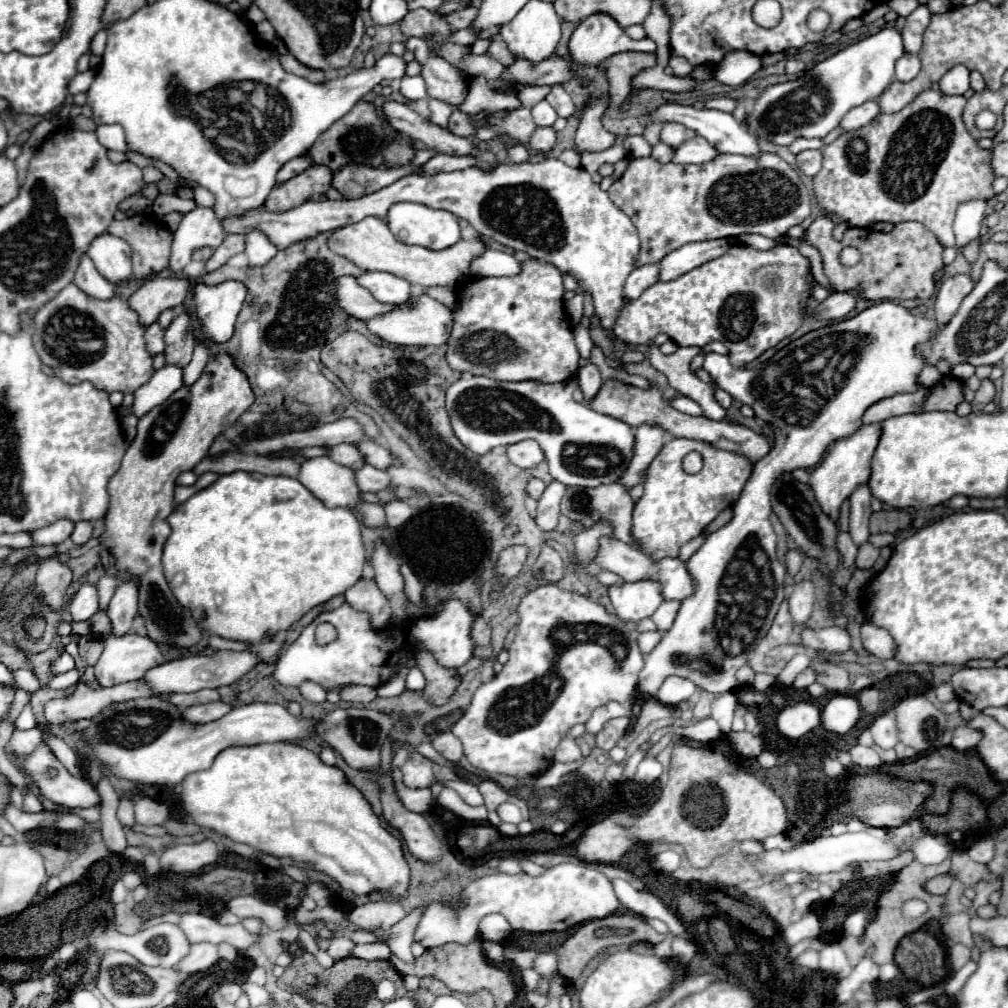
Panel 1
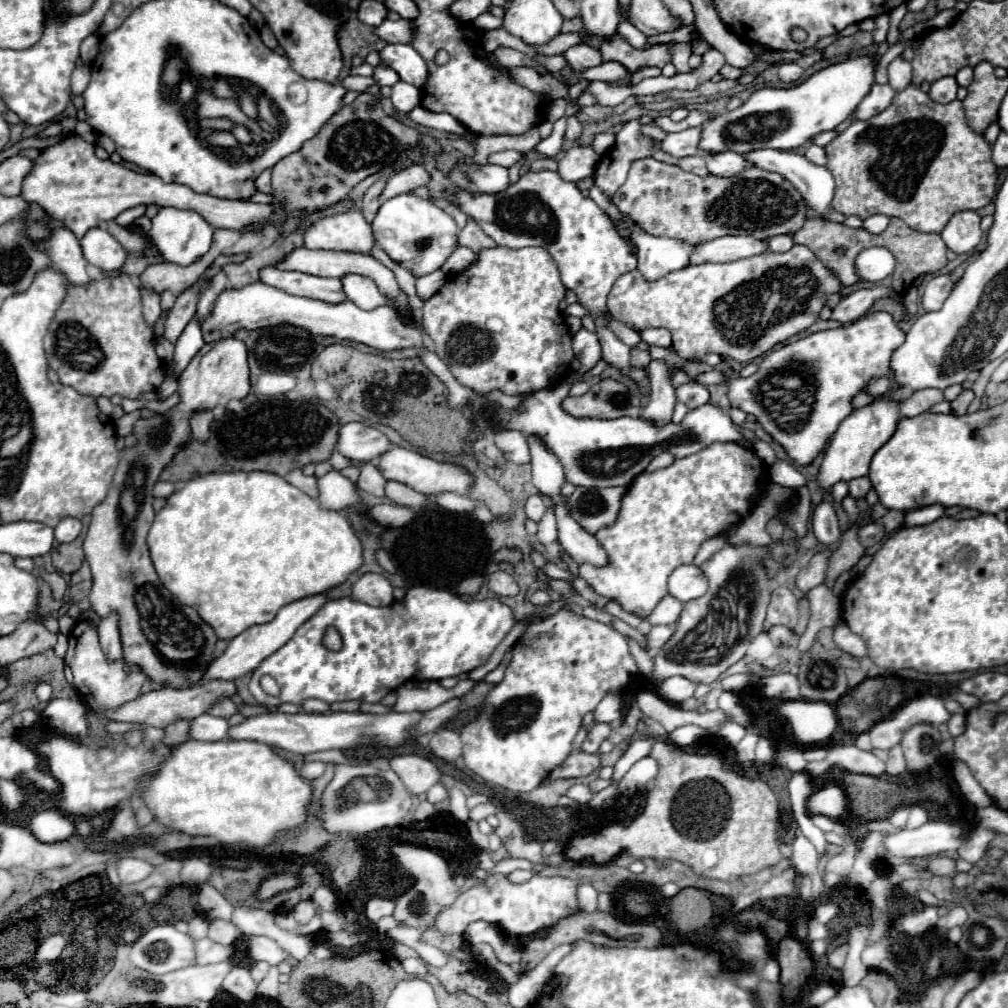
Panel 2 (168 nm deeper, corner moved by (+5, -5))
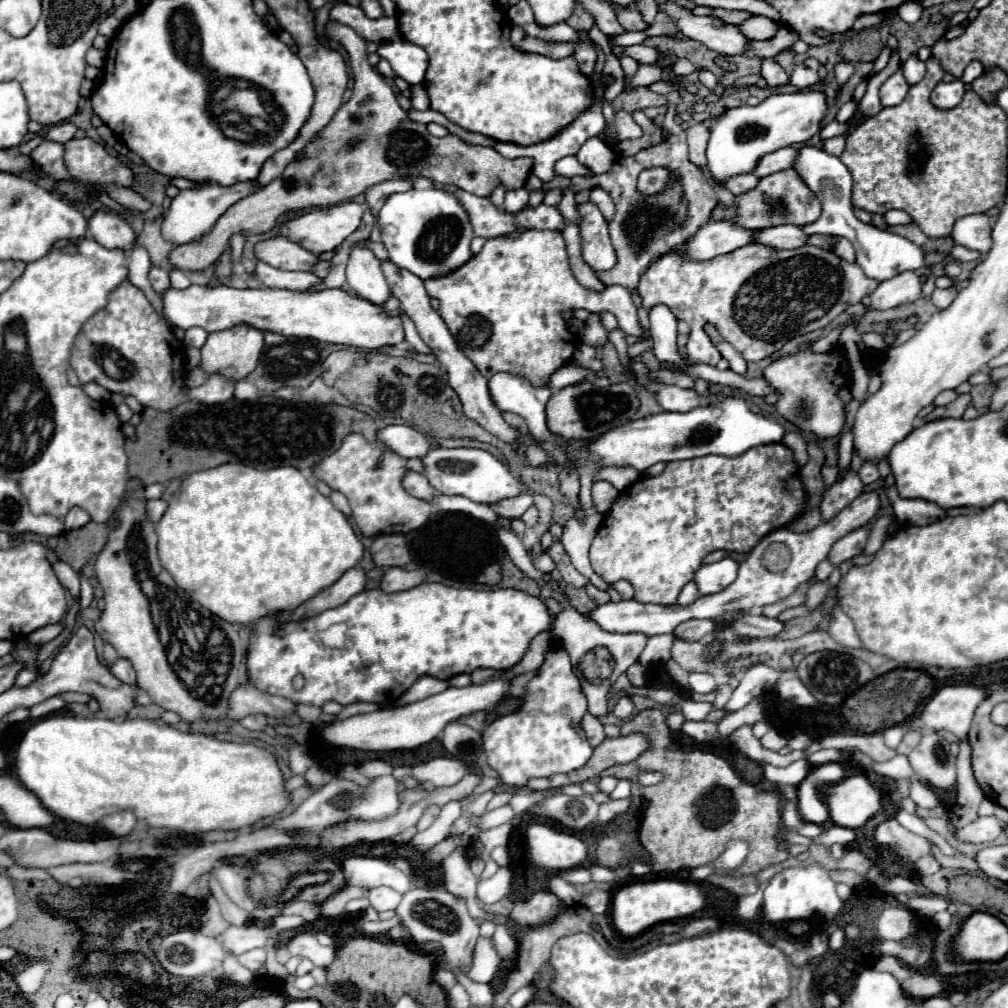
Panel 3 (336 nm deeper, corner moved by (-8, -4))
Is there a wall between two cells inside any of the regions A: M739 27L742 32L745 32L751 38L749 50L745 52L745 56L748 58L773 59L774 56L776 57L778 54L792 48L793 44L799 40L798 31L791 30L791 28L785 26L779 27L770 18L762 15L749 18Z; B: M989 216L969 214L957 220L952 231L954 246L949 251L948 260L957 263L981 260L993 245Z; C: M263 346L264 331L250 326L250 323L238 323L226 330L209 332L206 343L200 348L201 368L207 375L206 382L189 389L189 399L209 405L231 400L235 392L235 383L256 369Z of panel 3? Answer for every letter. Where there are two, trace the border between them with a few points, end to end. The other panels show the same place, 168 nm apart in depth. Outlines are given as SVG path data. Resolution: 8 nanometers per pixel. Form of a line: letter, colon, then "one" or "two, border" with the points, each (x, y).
A: two, border (779, 27), (777, 32), (768, 39), (751, 41)
B: two, border (954, 244), (957, 243), (969, 249), (975, 249), (983, 255)
C: two, border (207, 375), (220, 371), (235, 382)

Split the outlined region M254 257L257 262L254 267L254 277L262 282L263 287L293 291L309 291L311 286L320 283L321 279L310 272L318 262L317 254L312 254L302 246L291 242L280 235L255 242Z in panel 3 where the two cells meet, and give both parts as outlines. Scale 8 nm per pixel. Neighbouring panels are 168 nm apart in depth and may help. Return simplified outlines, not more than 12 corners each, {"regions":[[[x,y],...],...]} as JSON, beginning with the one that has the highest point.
{"regions":[[[280,235],[255,242],[257,261],[310,271],[317,254]],[[261,261],[253,275],[265,288],[309,291],[310,271],[280,270]]]}

